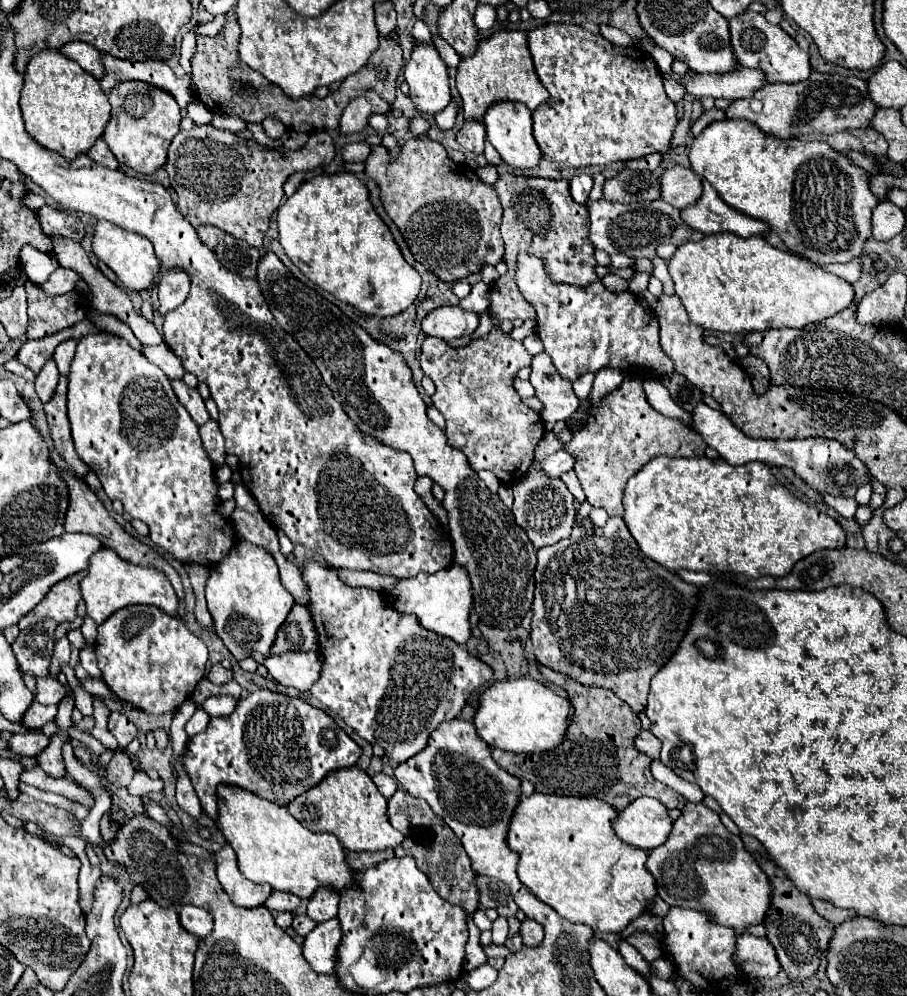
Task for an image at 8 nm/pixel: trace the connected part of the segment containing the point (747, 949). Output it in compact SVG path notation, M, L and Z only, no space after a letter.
M748 932L738 936L736 964L748 980L768 980L780 972L772 944L766 938L758 938Z

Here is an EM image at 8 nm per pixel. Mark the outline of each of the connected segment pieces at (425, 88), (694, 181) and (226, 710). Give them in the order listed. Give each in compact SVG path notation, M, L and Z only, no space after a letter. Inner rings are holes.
M414 44L412 56L404 64L404 78L410 86L408 96L418 112L434 116L450 104L448 70L432 44Z
M674 164L664 168L660 174L660 198L678 210L696 202L700 190L700 176L694 174L690 168Z
M210 696L202 702L202 708L210 714L210 716L228 716L232 714L232 710L236 708L236 698L232 696Z

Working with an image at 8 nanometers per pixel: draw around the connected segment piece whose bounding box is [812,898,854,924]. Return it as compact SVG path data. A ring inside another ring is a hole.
M812 898L812 904L814 904L814 910L824 916L828 922L832 924L838 924L838 922L844 922L848 918L854 918L854 910L842 910L830 902L824 902L824 900L818 900L818 898Z

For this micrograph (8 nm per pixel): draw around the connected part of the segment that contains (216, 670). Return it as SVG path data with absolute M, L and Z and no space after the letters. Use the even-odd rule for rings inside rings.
M214 664L214 666L210 668L210 672L208 672L206 678L208 678L210 682L222 686L222 684L226 684L226 682L230 682L230 680L234 678L234 670L232 670L232 668L224 668L222 664Z

